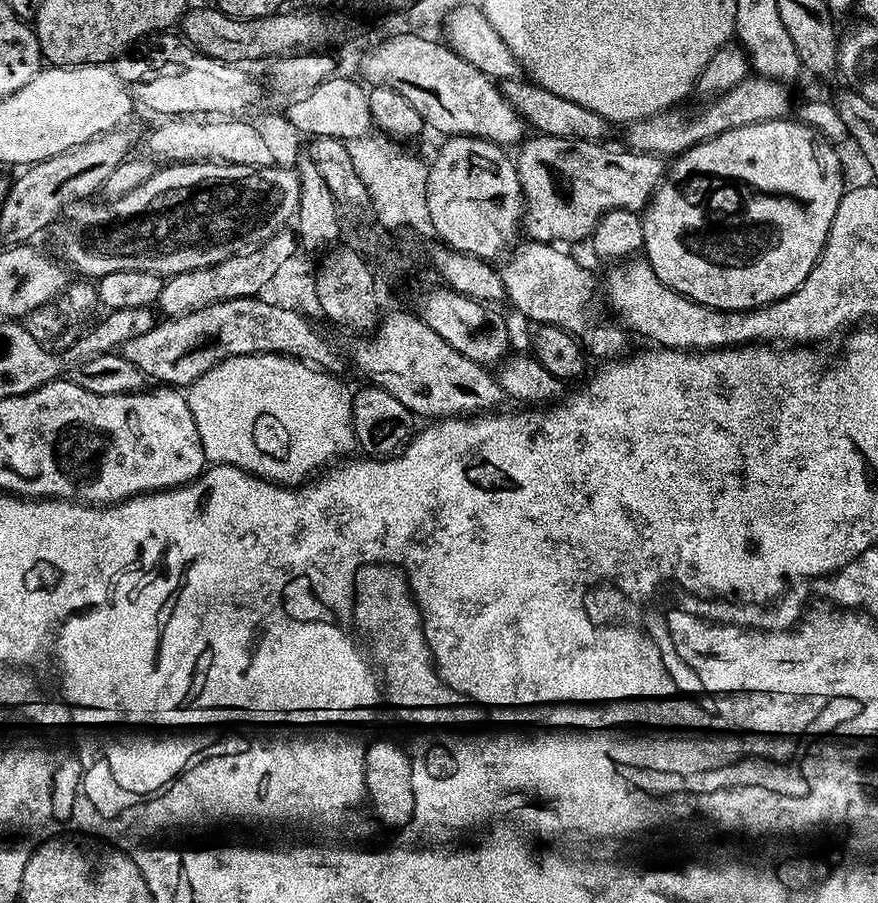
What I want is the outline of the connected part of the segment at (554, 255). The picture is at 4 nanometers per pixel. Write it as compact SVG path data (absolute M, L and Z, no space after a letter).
M541 240L517 243L503 261L500 277L507 301L526 319L533 320L534 325L552 325L580 334L592 316L596 280L568 252L571 251L556 244L543 244Z

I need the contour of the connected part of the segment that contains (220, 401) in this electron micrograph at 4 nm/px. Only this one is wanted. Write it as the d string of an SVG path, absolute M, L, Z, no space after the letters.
M263 352L260 356L235 356L214 366L209 372L202 374L202 378L198 378L186 388L186 399L190 406L190 414L194 414L194 422L198 426L198 438L202 442L205 461L216 466L241 468L243 472L250 472L253 476L260 477L261 480L271 480L272 483L281 486L296 486L307 481L313 474L319 473L325 466L331 465L337 458L347 457L351 453L348 451L357 447L355 430L352 425L353 393L340 379L339 375L323 371L305 361L296 359L295 356L282 356L274 352Z

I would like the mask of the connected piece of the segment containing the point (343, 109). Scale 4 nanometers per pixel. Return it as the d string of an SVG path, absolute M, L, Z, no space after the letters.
M333 74L326 82L322 82L313 92L303 98L296 98L288 108L286 119L301 133L309 132L309 137L333 136L344 141L367 137L374 128L370 114L370 102L365 85L359 79L351 80L348 76Z

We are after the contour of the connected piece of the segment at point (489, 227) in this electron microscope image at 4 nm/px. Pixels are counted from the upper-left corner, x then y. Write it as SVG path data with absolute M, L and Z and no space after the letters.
M449 136L443 142L445 144L437 150L436 157L434 157L433 160L431 158L428 164L429 181L426 182L427 205L430 206L430 222L434 224L435 235L439 237L443 243L450 245L454 250L476 256L479 260L489 262L499 261L501 257L517 243L518 237L516 237L516 235L521 235L522 217L526 212L524 195L520 193L520 183L518 182L518 174L516 173L513 157L511 155L507 156L507 154L504 153L507 151L505 151L501 145L494 144L491 140L483 140L480 136Z

